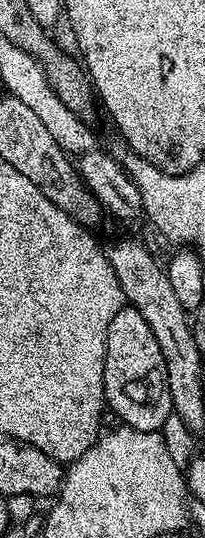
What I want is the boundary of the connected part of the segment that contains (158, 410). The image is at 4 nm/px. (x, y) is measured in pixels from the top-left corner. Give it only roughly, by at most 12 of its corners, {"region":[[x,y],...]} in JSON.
{"region":[[139,311],[109,322],[103,399],[159,432],[173,416],[161,346]]}

